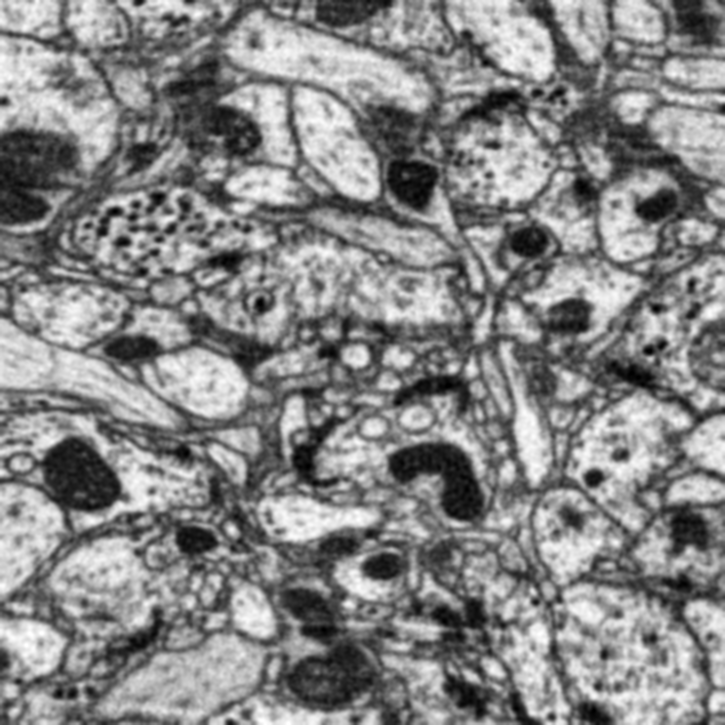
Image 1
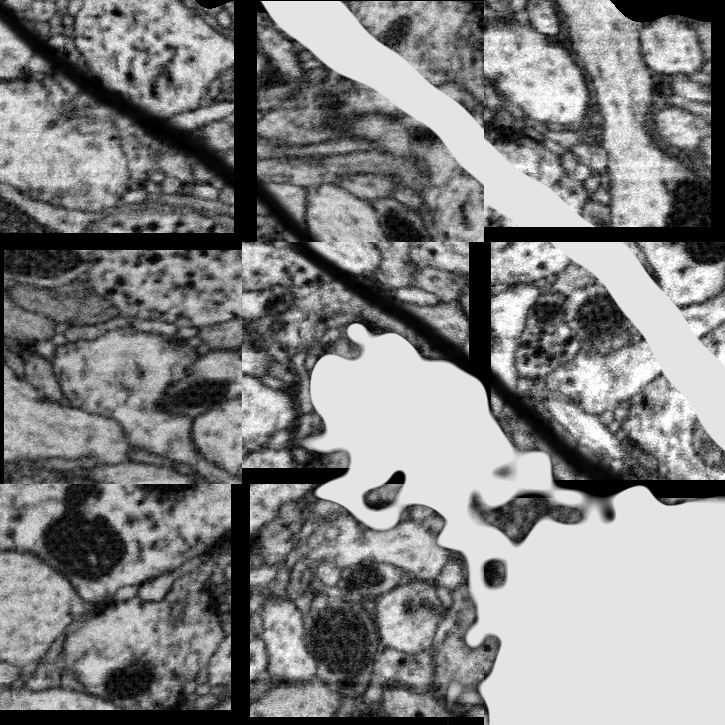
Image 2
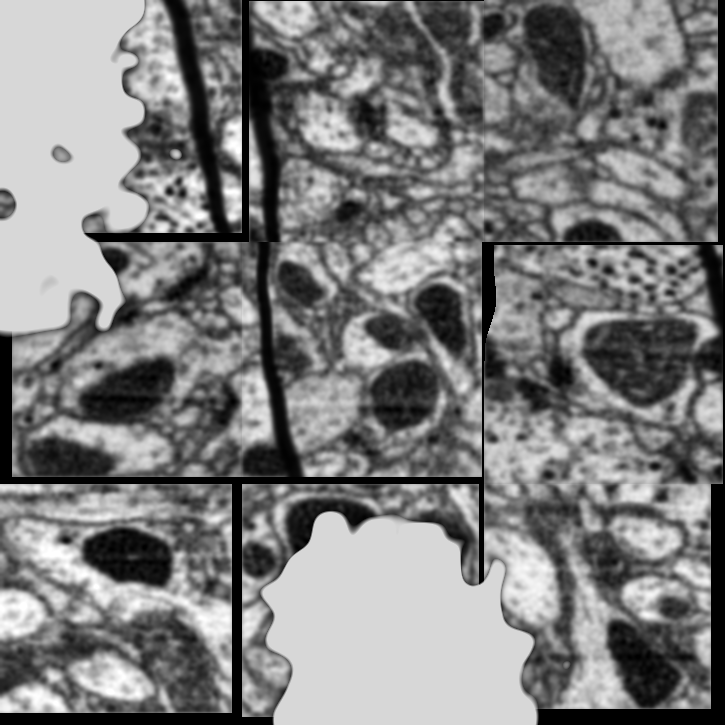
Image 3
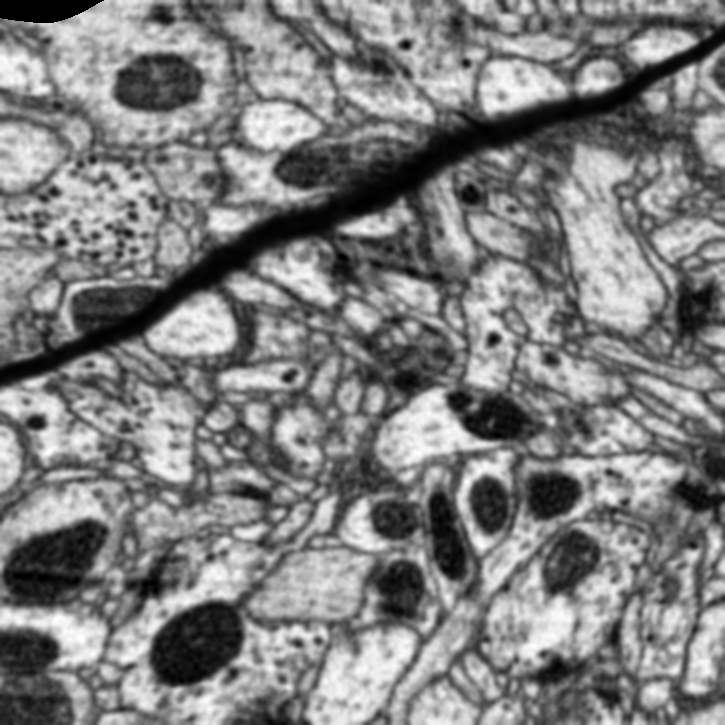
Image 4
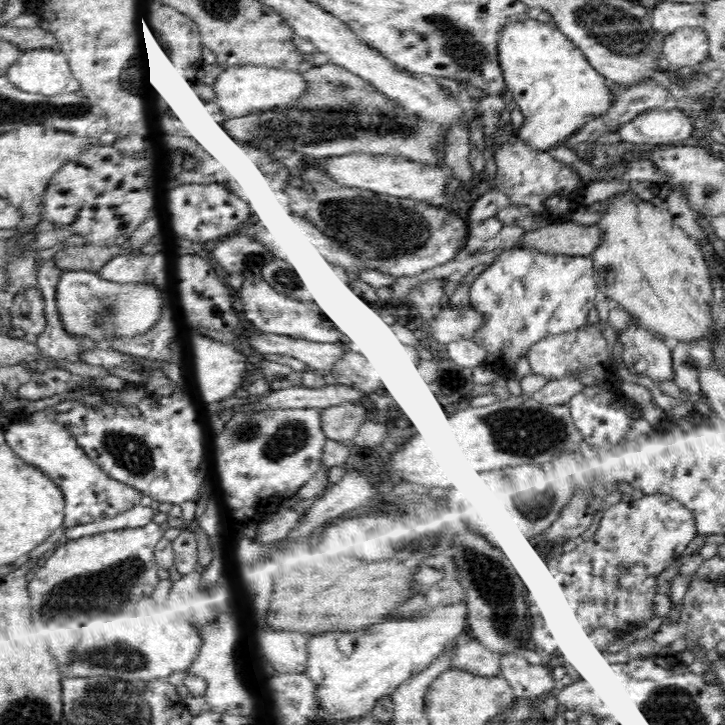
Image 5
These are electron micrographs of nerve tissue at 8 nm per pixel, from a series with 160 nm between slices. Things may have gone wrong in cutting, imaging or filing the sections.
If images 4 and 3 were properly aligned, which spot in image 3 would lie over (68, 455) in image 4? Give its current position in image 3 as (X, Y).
(141, 290)

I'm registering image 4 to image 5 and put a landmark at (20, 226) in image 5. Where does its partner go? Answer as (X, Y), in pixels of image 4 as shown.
(34, 235)

